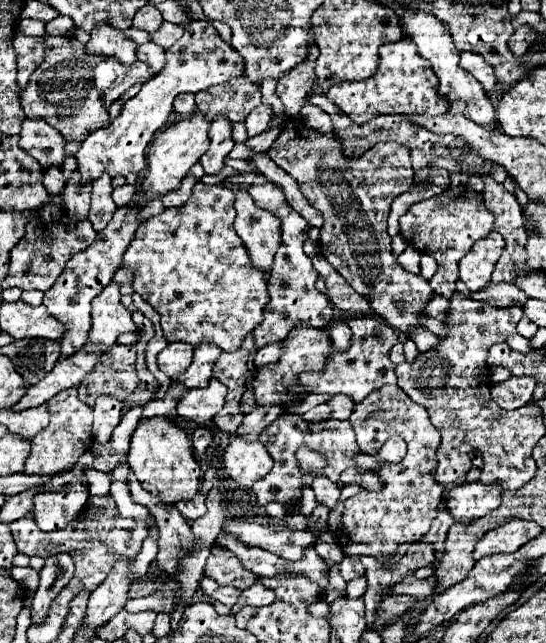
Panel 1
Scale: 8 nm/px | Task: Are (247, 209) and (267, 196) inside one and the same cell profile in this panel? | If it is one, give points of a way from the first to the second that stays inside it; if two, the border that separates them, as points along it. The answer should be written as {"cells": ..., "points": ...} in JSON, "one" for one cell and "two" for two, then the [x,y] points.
{"cells":"two","points":[[249,190],[254,203],[257,203],[258,207],[270,211],[272,215],[278,216],[278,219],[281,221],[282,244],[274,257]]}

